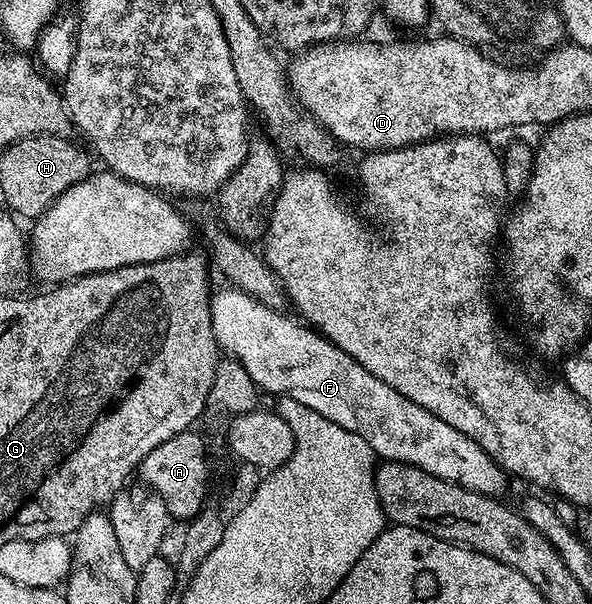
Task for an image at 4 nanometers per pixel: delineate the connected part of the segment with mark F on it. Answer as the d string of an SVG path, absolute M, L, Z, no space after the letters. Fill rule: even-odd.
M229 285L226 288L226 291L221 291L218 295L216 292L209 304L215 341L226 356L232 356L242 363L254 385L266 396L269 394L272 397L299 401L299 405L315 409L315 413L327 417L327 421L335 421L335 425L343 425L343 429L363 437L367 445L371 445L378 460L418 467L423 469L423 473L431 473L443 481L458 483L481 495L504 496L507 473L490 455L483 453L483 449L479 449L479 445L475 445L471 437L459 433L459 429L451 429L447 421L439 421L439 417L435 417L435 413L427 413L423 405L407 401L403 393L391 389L387 381L379 381L379 377L367 373L367 369L363 369L363 365L359 365L355 357L343 353L343 349L336 347L320 331L306 325L300 318L292 319L284 310L268 308L235 286Z

